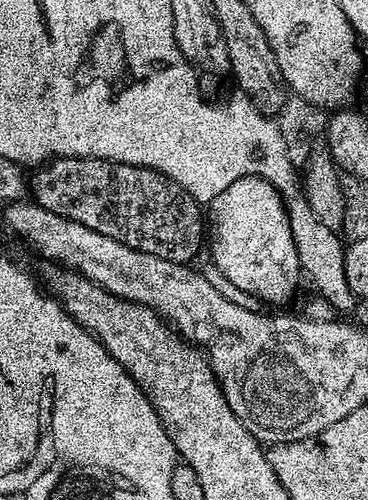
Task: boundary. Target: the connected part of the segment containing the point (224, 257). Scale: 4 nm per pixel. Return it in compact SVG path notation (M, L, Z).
M241 177L220 191L216 199L208 202L208 213L214 218L208 221L209 260L224 275L224 279L232 282L232 287L240 287L240 291L248 291L248 295L258 298L259 302L271 301L274 307L282 307L286 300L298 289L298 280L303 280L302 264L296 251L296 243L292 239L292 227L286 214L286 203L271 181L263 177Z

